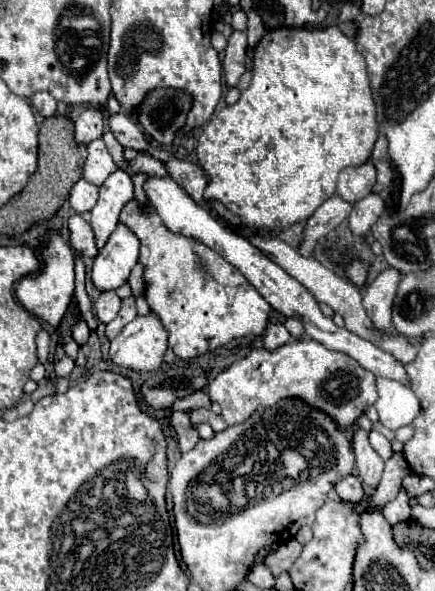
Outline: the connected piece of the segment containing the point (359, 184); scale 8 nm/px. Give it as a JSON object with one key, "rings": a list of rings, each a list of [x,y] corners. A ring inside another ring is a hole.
{"rings":[[[371,160],[361,164],[361,166],[349,166],[349,168],[341,170],[341,174],[339,174],[337,194],[343,200],[357,202],[357,200],[365,198],[373,190],[375,176],[377,176],[377,170],[375,170]]]}

